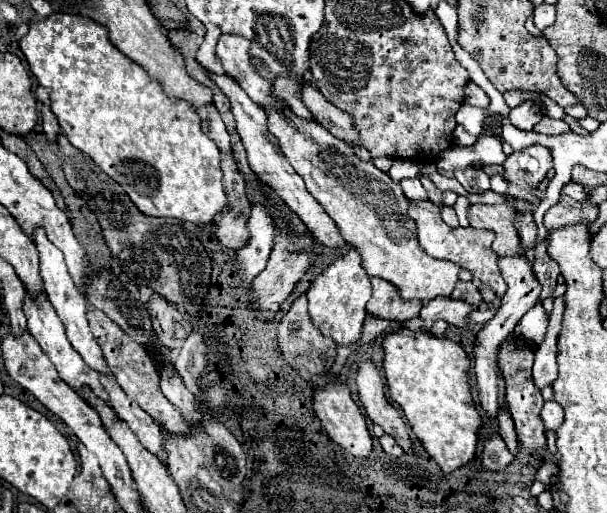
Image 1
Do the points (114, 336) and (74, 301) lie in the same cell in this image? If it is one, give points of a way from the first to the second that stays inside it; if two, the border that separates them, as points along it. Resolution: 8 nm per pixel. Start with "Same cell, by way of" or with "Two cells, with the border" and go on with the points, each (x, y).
Two cells, with the border (91, 308), (87, 312), (87, 320), (97, 344), (101, 347), (110, 374)

